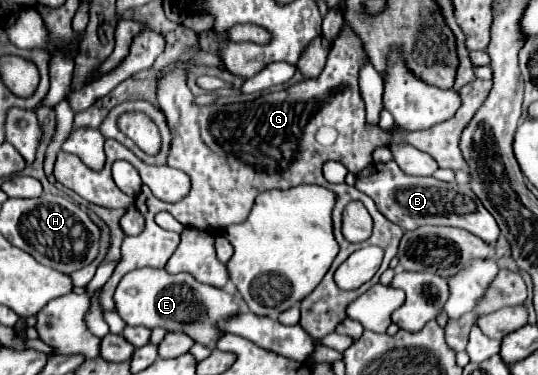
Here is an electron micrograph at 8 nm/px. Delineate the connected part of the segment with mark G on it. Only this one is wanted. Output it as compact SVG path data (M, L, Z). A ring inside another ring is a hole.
M345 24L345 30L341 32L341 36L331 46L325 70L321 72L319 78L303 80L299 84L293 84L287 90L267 92L253 102L241 102L241 104L229 104L229 106L221 106L221 104L195 106L193 104L193 94L187 86L189 66L191 64L193 66L197 66L197 64L217 66L219 64L219 60L205 50L199 50L189 62L177 64L169 74L159 78L157 80L157 102L159 102L161 110L165 112L167 124L171 130L171 150L167 154L167 166L179 168L179 170L189 174L191 192L185 200L181 200L177 204L165 204L165 202L157 200L147 186L141 186L141 192L135 200L135 206L145 216L147 226L139 236L131 236L131 238L123 240L121 260L119 260L113 276L105 282L105 286L101 288L101 294L99 294L101 308L103 310L115 310L113 292L115 292L115 286L119 284L119 278L123 274L127 274L135 268L163 268L177 248L180 235L167 232L157 226L154 220L157 212L167 210L183 226L189 226L195 230L221 232L231 224L239 224L239 222L247 220L251 206L253 206L253 200L259 192L265 192L271 188L293 188L297 184L321 184L321 186L339 194L332 212L332 221L334 236L339 242L341 250L339 250L335 262L331 264L331 270L325 274L323 282L301 302L299 324L315 340L331 334L335 330L335 326L345 318L347 304L351 300L355 300L357 296L361 296L367 290L367 284L377 284L379 276L389 268L391 258L397 256L397 248L399 248L399 240L403 236L403 230L397 224L389 222L375 208L375 202L367 194L352 192L352 189L356 188L347 185L345 182L340 184L327 182L323 178L321 166L327 160L339 160L343 164L347 160L349 172L359 172L373 162L371 154L375 148L405 142L405 144L415 146L417 150L427 152L439 164L439 168L451 168L451 170L465 168L465 160L461 156L457 142L459 142L461 130L467 126L467 122L473 118L477 108L483 104L483 100L487 98L491 84L493 84L491 80L479 80L479 78L465 84L459 90L461 106L459 106L457 114L447 122L435 124L427 130L413 130L413 132L411 130L399 130L397 126L393 126L391 130L383 130L379 124L369 124L367 116L365 116L365 102L361 98L359 84L357 84L357 74L359 74L359 68L363 66L363 56L365 56L365 50L363 50L361 40ZM321 126L333 126L339 132L333 146L321 146L315 140L315 132ZM353 200L365 202L365 206L373 218L371 238L365 242L359 242L359 244L347 242L343 232L341 232L341 212ZM371 244L381 246L385 250L385 258L383 258L379 272L367 284L363 284L357 290L351 290L351 292L339 290L337 284L333 282L333 272L355 250L359 250L363 246L371 246Z

